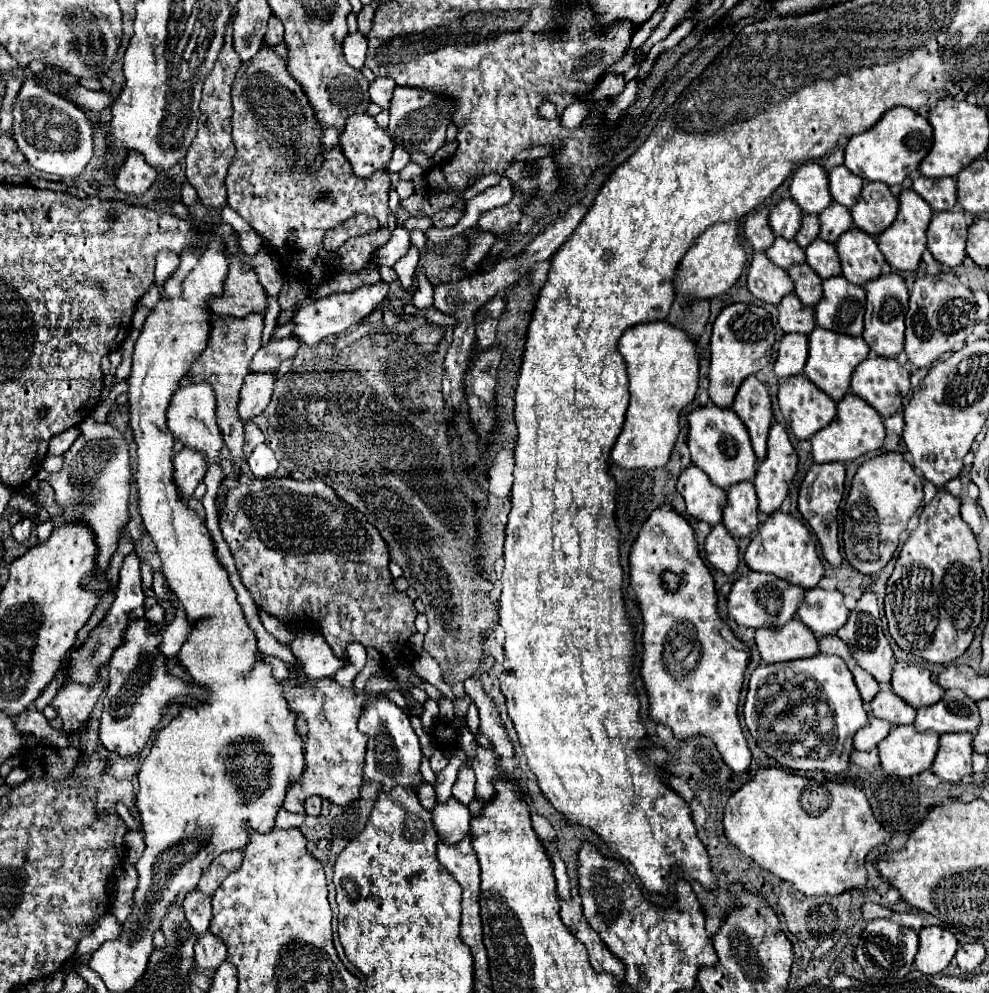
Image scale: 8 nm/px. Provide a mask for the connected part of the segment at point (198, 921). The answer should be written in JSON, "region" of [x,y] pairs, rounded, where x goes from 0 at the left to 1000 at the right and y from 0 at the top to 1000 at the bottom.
{"region":[[[196,896],[192,898],[186,908],[184,908],[184,914],[186,914],[186,922],[188,922],[188,928],[192,931],[192,935],[198,939],[198,943],[206,943],[206,939],[210,939],[210,931],[212,931],[212,924],[214,924],[214,912],[212,912],[212,902]]]}

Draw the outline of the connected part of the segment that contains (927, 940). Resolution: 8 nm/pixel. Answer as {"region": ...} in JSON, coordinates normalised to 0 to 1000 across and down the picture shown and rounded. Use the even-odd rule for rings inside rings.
{"region":[[[934,933],[928,943],[930,955],[924,965],[926,975],[936,983],[950,981],[967,961],[967,943],[950,933]]]}

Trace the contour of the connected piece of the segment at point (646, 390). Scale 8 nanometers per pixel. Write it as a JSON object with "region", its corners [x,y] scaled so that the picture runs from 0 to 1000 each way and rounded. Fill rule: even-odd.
{"region":[[[655,324],[635,330],[625,342],[637,385],[637,409],[617,463],[631,473],[671,471],[686,439],[686,419],[706,393],[706,356],[702,344],[675,324]]]}

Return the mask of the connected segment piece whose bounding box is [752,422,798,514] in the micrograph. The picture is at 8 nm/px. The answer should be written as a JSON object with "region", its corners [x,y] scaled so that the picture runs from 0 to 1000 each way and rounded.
{"region":[[[783,425],[781,431],[779,431],[779,437],[777,437],[777,457],[775,457],[775,463],[768,465],[768,469],[764,473],[764,479],[760,483],[760,487],[764,491],[768,516],[781,518],[781,516],[785,516],[789,512],[791,504],[797,497],[797,489],[799,489],[799,485],[801,485],[801,481],[805,477],[805,467],[807,467],[807,459],[805,459],[803,449],[797,443],[795,431],[791,427],[787,427],[787,425]]]}

